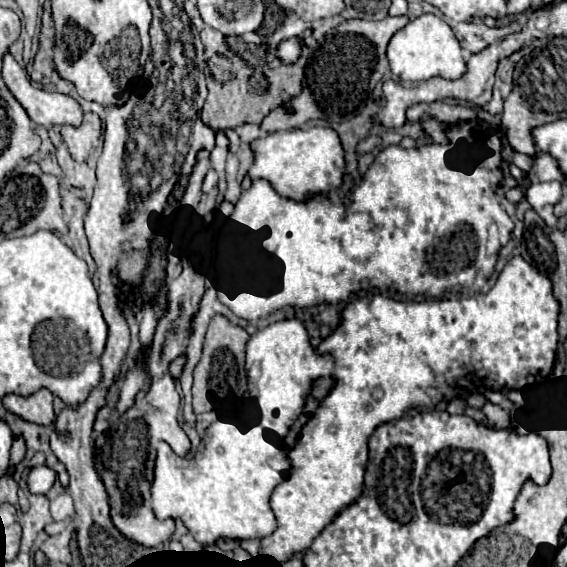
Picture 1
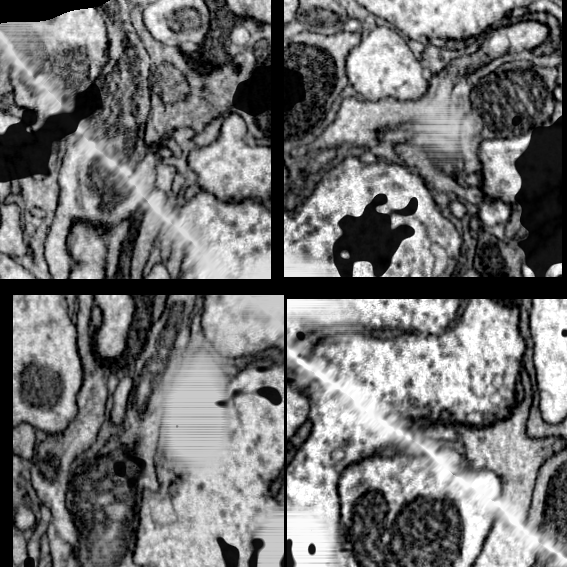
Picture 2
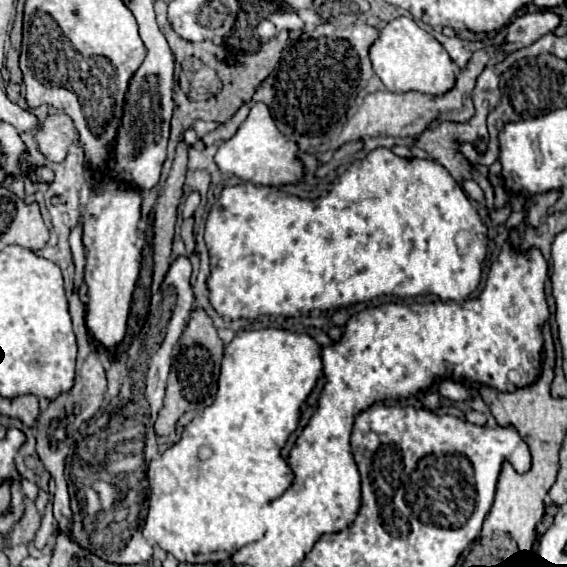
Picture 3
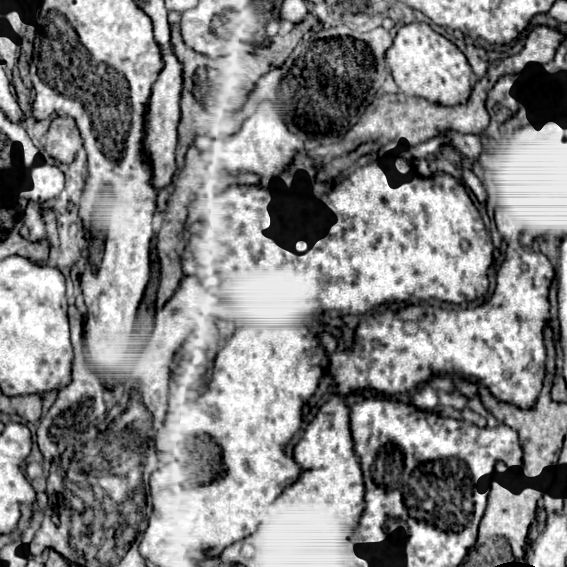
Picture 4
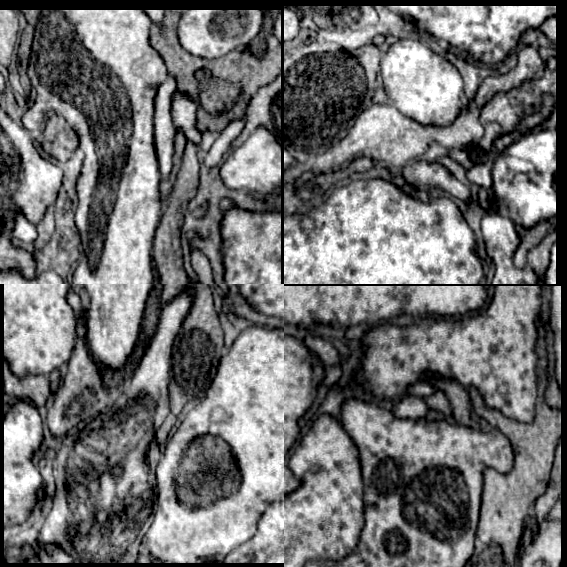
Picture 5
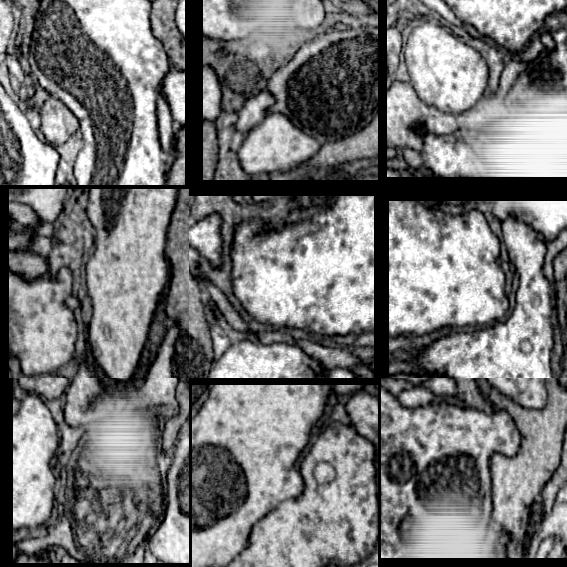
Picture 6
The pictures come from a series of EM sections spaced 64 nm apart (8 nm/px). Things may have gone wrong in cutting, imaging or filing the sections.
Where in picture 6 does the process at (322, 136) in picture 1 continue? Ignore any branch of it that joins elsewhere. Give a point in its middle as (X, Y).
(276, 145)

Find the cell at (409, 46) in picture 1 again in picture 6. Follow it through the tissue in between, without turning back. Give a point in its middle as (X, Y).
(449, 75)

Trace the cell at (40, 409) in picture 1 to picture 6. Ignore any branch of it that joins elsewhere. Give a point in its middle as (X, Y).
(50, 385)

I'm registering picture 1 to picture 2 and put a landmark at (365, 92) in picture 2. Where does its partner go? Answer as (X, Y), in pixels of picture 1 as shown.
(412, 77)

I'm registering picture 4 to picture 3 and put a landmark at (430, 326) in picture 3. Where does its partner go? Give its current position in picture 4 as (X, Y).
(432, 330)

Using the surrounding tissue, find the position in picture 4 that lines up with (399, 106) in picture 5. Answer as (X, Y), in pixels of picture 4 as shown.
(411, 93)

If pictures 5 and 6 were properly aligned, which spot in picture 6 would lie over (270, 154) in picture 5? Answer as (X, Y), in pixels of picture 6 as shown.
(286, 136)

